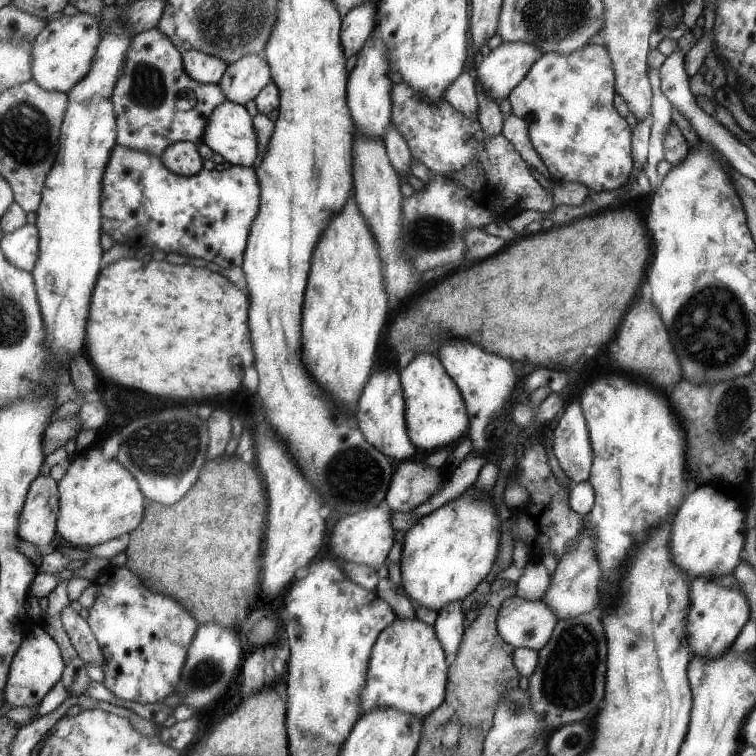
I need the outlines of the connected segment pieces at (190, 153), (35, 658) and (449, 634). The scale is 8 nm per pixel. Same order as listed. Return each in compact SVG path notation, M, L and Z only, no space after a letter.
M178 141L176 144L170 145L161 154L160 162L172 174L181 177L193 177L201 170L201 158L197 154L197 148L186 141Z
M39 624L35 625L32 632L24 637L12 659L8 681L4 687L4 703L17 709L37 704L43 698L43 694L51 690L51 686L59 680L59 674L62 673L64 673L64 660L61 659L60 648L56 646L51 636L40 628Z
M456 601L446 605L437 613L437 619L433 624L433 633L441 646L445 658L451 660L459 646L464 634L464 614L460 608L460 602Z

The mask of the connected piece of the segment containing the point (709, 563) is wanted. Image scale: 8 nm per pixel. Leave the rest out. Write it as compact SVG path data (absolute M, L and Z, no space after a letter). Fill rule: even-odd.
M713 484L694 486L671 518L669 554L673 554L673 564L691 581L699 576L729 574L743 560L745 530L743 512L733 498L717 492Z

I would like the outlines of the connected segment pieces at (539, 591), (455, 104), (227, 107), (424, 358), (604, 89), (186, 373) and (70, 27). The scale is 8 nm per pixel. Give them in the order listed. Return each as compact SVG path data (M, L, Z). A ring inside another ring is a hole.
M529 560L523 567L523 573L516 581L515 595L523 598L523 600L537 600L541 598L547 586L549 586L551 577L541 561L532 562Z
M465 72L446 89L443 100L469 121L478 118L478 98L471 72Z
M227 100L213 110L213 114L211 114L206 123L202 142L211 151L221 155L231 165L253 167L259 159L258 140L256 138L256 130L252 126L251 116L247 114L244 106L236 105Z
M418 353L408 366L399 369L404 396L405 427L408 438L421 455L457 443L467 428L467 408L456 384L449 379L440 360L431 353Z
M584 45L573 53L560 56L543 53L533 62L520 85L507 97L511 104L511 115L527 125L527 138L537 156L555 183L576 182L584 185L590 193L611 191L625 186L632 172L631 132L615 110L613 110L612 60L605 47Z
M120 259L113 262L113 265L103 268L96 279L96 286L92 291L93 298L93 318L88 318L86 325L86 338L84 339L84 353L90 362L92 369L99 374L98 377L107 378L123 388L129 390L139 390L151 396L161 396L161 398L171 398L171 400L189 400L189 402L201 402L207 398L215 398L221 394L229 394L239 386L239 370L245 370L253 362L253 350L249 340L250 328L247 328L247 308L250 308L247 302L247 294L231 284L225 276L217 274L217 271L211 272L207 268L193 268L193 266L171 266L166 261L147 262L143 264L141 260Z
M77 12L75 16L59 16L51 22L46 21L44 28L32 42L32 81L47 91L67 93L81 78L88 73L89 66L96 53L97 42L100 42L100 24L93 16Z

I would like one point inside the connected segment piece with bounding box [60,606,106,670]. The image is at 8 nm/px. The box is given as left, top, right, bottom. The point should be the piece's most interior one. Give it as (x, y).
(80, 636)

